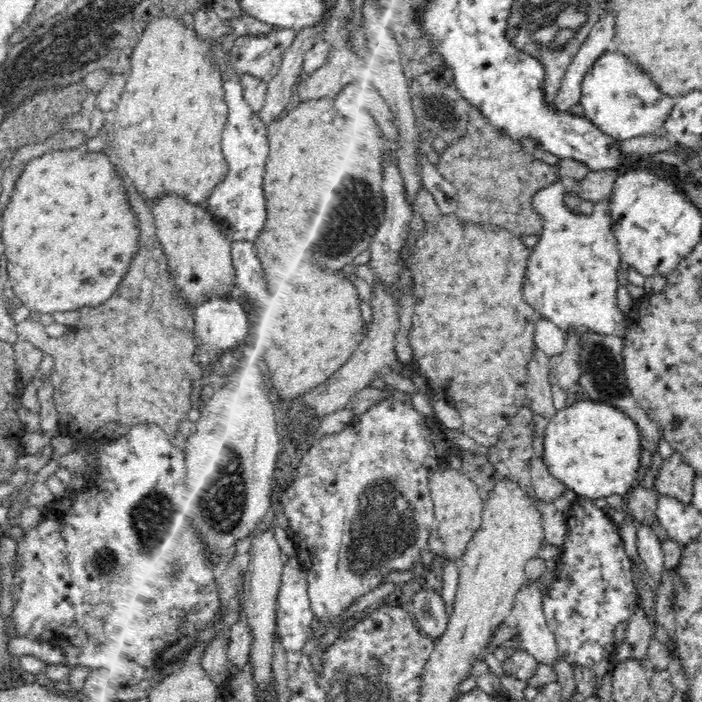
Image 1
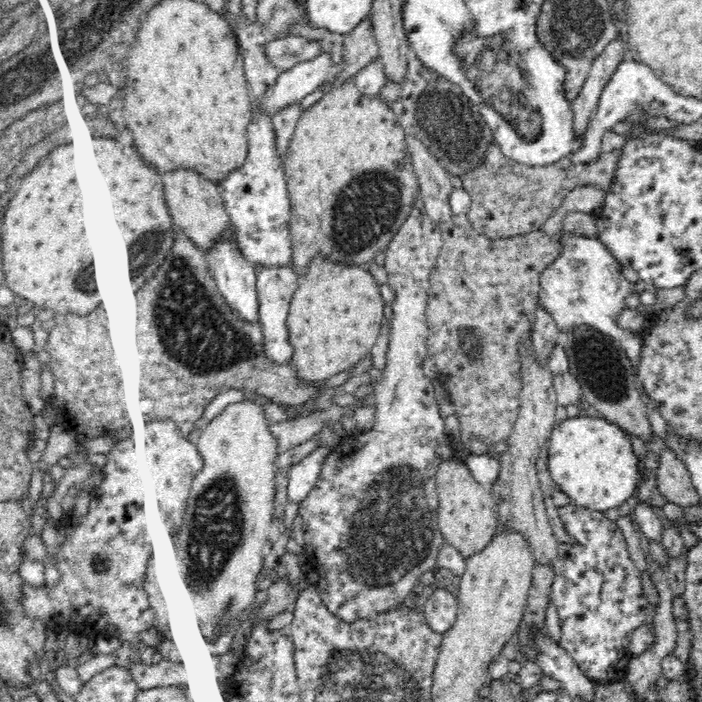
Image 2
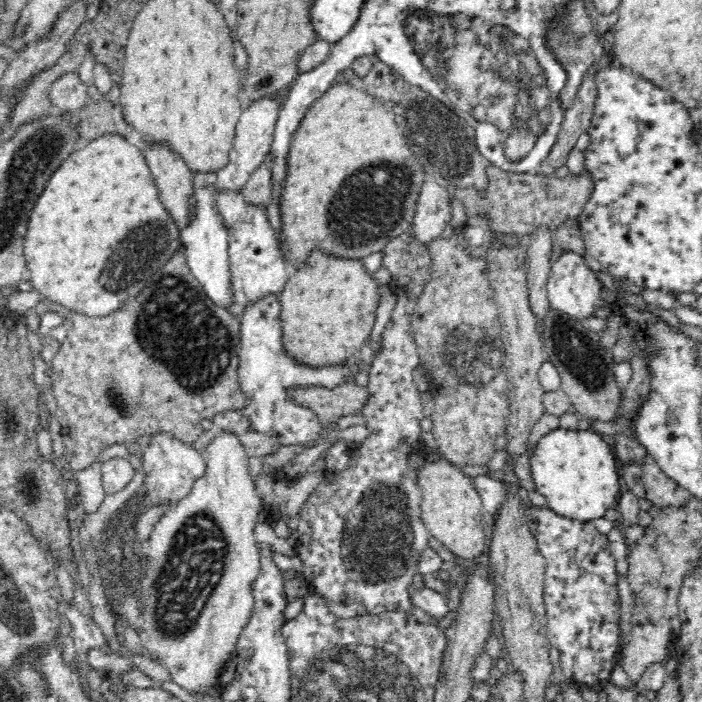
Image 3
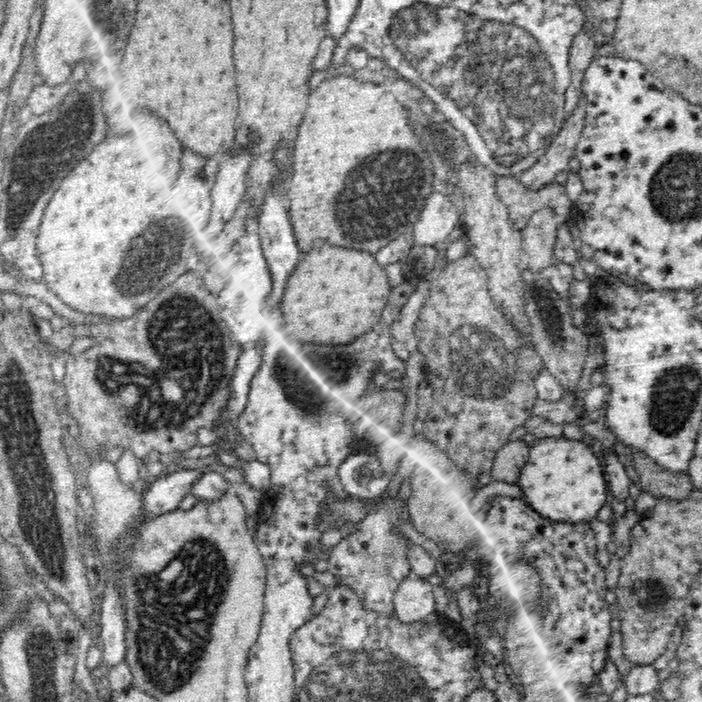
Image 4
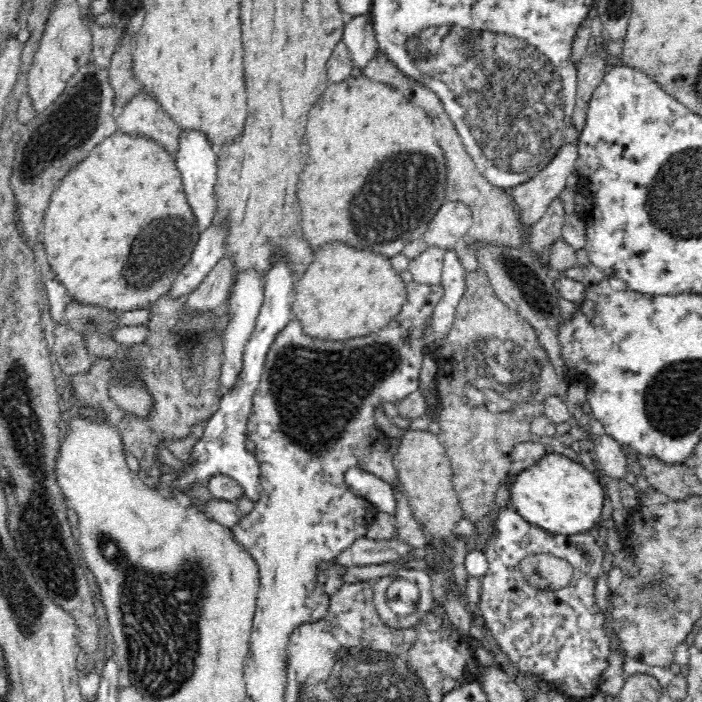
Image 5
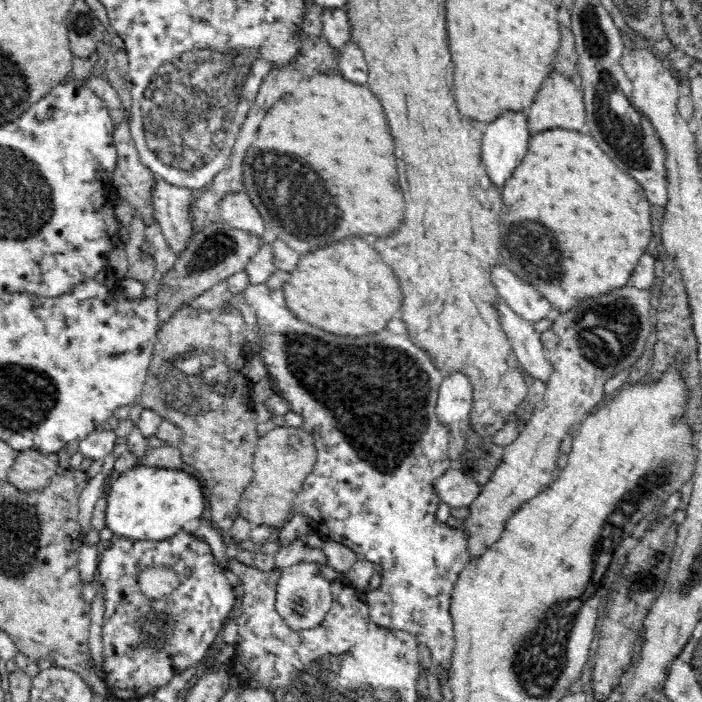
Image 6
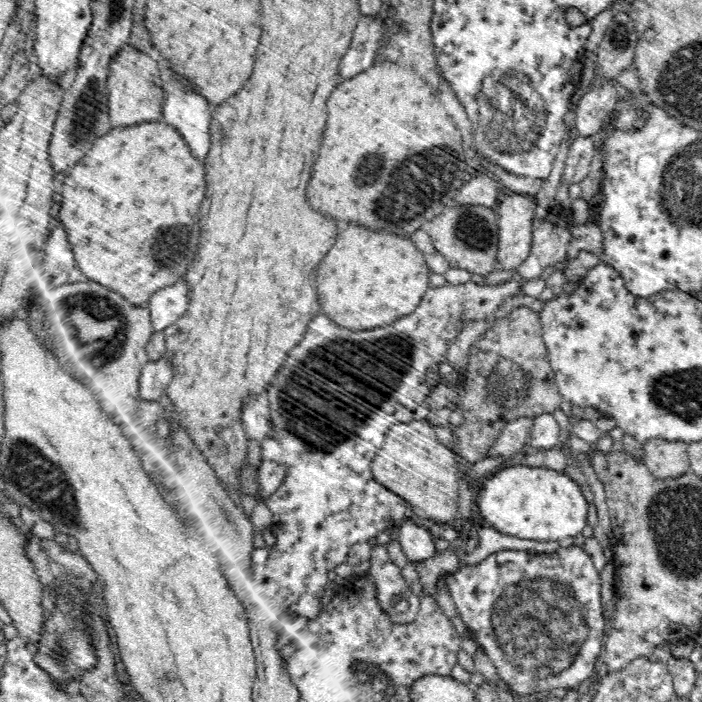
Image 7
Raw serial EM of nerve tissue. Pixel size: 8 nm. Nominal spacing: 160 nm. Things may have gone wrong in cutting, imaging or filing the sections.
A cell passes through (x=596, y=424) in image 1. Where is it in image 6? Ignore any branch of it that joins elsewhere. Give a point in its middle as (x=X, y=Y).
(x=147, y=502)

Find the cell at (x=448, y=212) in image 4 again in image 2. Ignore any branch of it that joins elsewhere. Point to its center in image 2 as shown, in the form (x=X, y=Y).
(x=436, y=189)

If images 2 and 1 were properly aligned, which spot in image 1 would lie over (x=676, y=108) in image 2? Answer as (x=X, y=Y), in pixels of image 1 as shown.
(x=665, y=106)

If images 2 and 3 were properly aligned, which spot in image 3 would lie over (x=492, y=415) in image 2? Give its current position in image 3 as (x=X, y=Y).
(x=478, y=418)

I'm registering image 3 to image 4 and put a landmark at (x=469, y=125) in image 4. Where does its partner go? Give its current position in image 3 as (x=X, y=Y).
(x=472, y=130)

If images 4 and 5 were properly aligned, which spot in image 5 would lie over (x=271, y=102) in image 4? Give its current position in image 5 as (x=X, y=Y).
(x=274, y=107)

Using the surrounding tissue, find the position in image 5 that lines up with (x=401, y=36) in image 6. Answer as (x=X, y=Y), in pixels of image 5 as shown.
(x=300, y=36)

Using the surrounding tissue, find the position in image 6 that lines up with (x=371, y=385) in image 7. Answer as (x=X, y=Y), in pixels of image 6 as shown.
(x=327, y=390)

